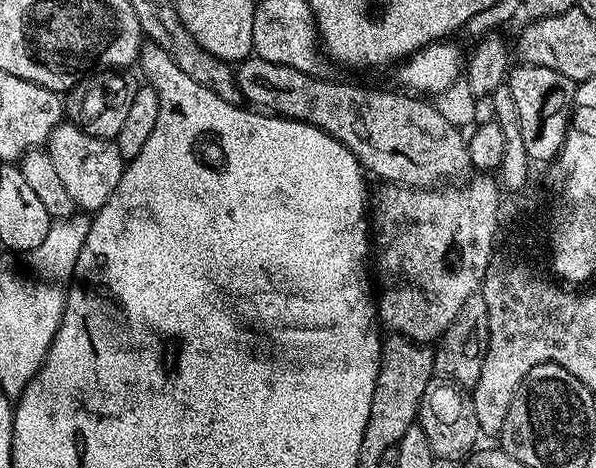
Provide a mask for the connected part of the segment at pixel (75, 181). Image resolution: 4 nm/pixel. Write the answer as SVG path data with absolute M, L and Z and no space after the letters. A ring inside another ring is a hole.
M63 121L56 129L52 129L48 140L48 150L52 157L52 165L60 176L63 185L68 188L75 208L86 213L99 211L112 197L112 189L120 185L120 177L124 160L117 142L100 137L92 137L80 130L75 123Z

